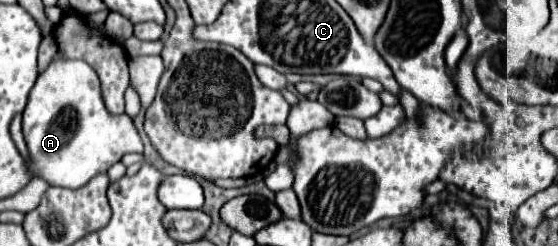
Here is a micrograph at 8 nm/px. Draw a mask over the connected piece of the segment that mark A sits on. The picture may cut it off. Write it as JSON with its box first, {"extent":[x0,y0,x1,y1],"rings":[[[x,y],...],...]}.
{"extent":[23,57,143,189],"rings":[[[57,57],[49,63],[49,67],[39,75],[35,87],[29,93],[29,103],[23,111],[23,135],[27,141],[29,155],[33,159],[33,167],[29,167],[33,177],[45,179],[53,187],[79,189],[89,179],[99,173],[107,173],[107,169],[117,163],[125,153],[143,153],[141,137],[133,125],[129,115],[113,115],[107,111],[101,95],[99,75],[85,63],[75,59]]]}

